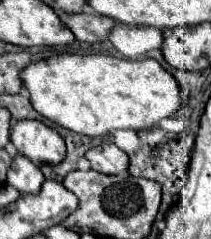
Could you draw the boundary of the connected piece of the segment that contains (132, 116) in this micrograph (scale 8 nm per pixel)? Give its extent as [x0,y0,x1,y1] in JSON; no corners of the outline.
[19,54,185,136]

